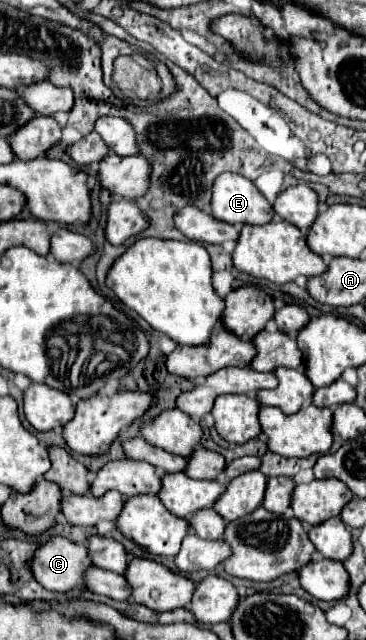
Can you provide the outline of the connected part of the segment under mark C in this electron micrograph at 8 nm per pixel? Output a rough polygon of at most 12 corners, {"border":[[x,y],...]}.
{"border":[[53,536],[33,574],[51,592],[87,590],[85,544]]}

